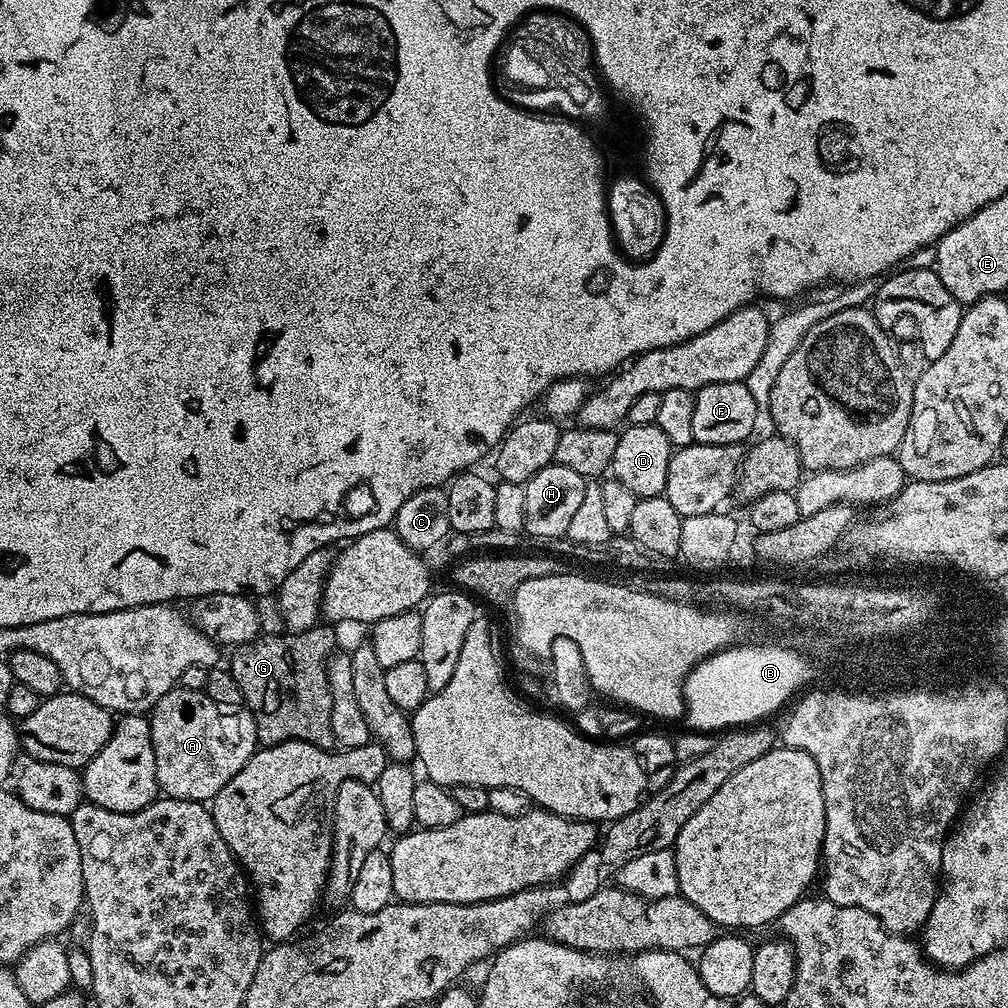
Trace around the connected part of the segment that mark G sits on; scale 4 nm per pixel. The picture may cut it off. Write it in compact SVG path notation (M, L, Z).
M317 626L305 632L294 632L282 636L266 636L261 634L257 636L256 639L250 641L249 644L239 645L239 647L233 651L236 653L232 656L230 671L234 674L234 682L238 682L238 690L242 690L242 698L244 699L243 707L247 708L248 711L252 713L252 717L256 723L256 739L261 745L274 745L284 743L287 740L305 740L316 747L324 749L332 750L337 747L337 742L334 738L334 730L330 730L330 686L328 685L328 673L326 671L326 661L333 649L337 647L335 644L335 634L328 628Z

